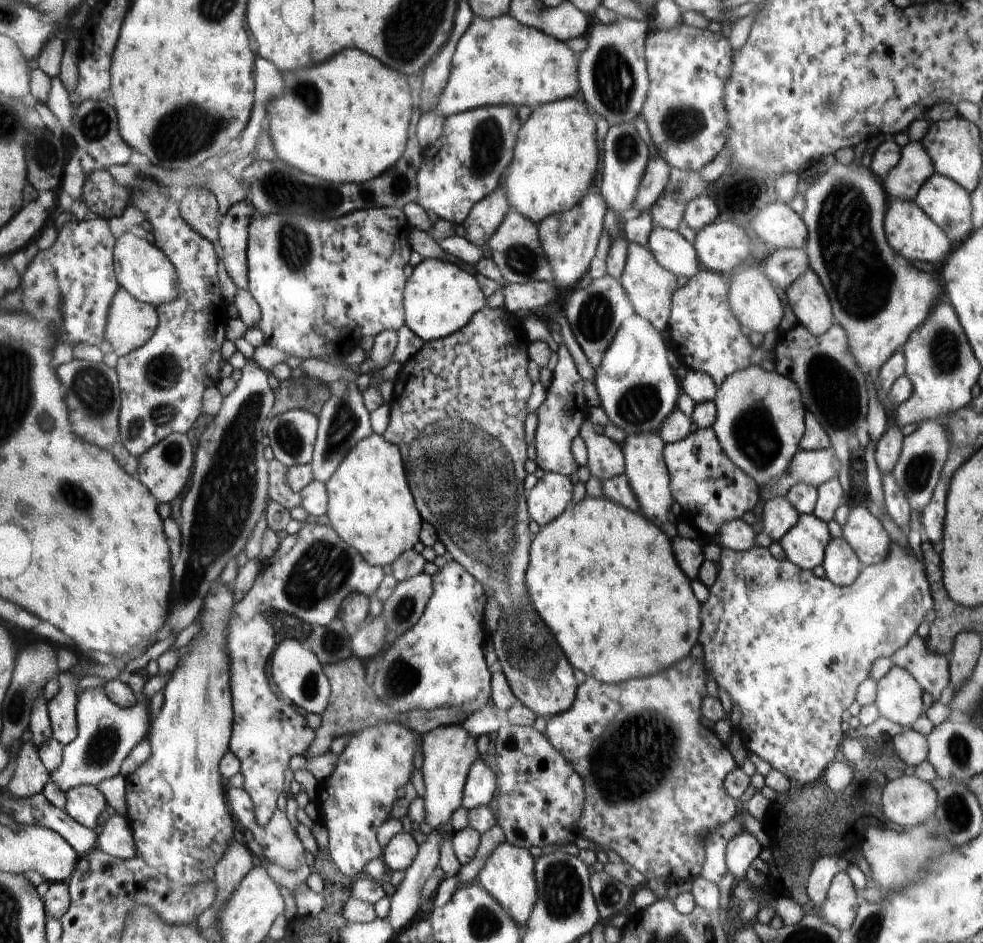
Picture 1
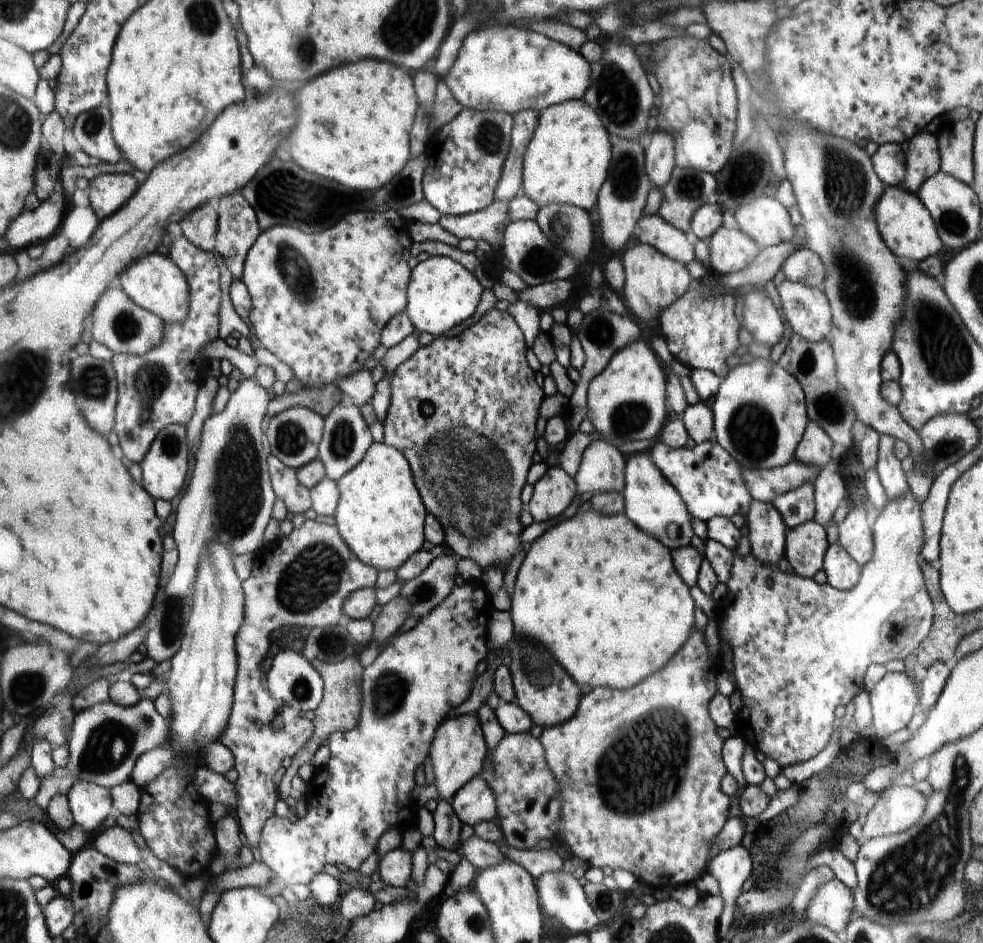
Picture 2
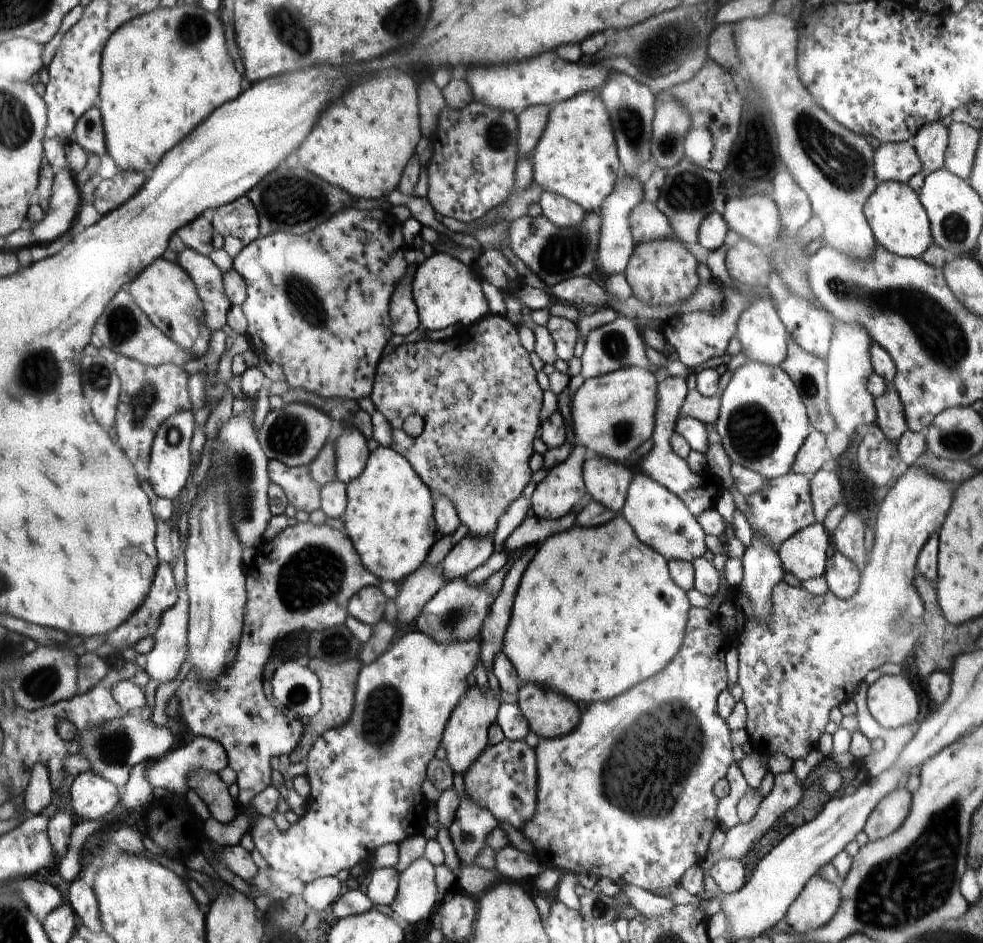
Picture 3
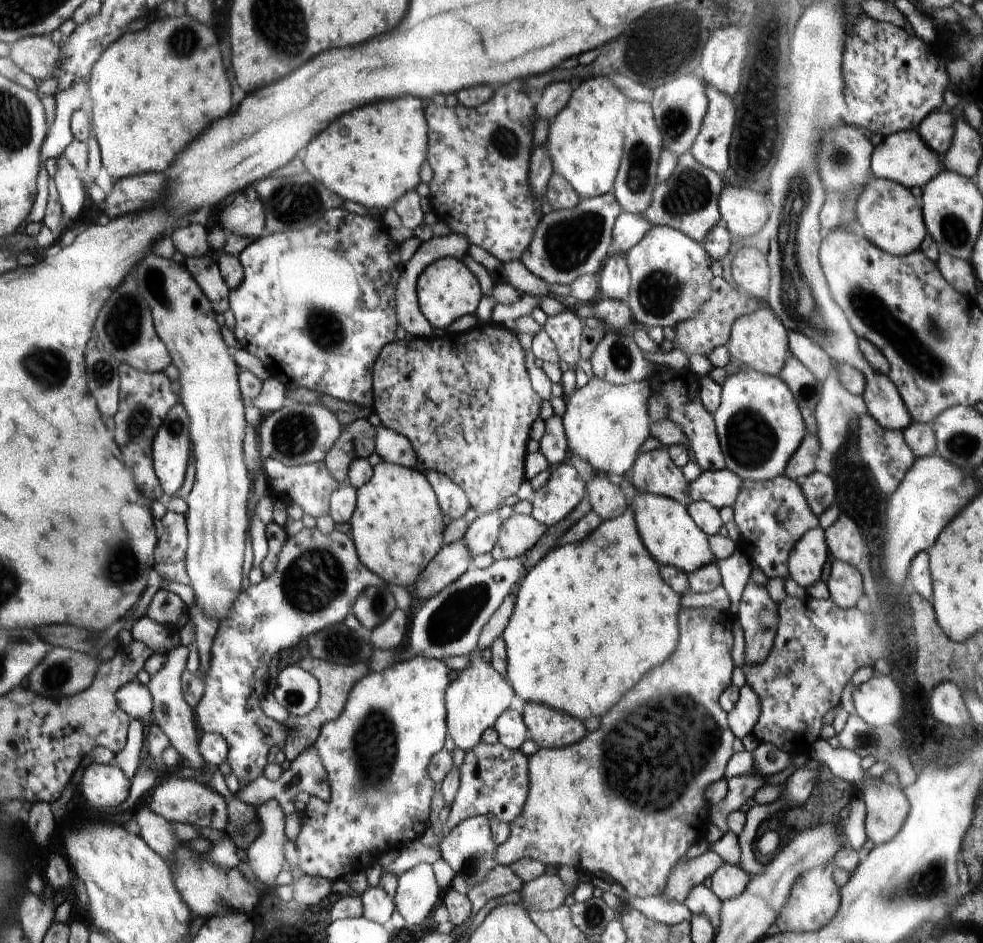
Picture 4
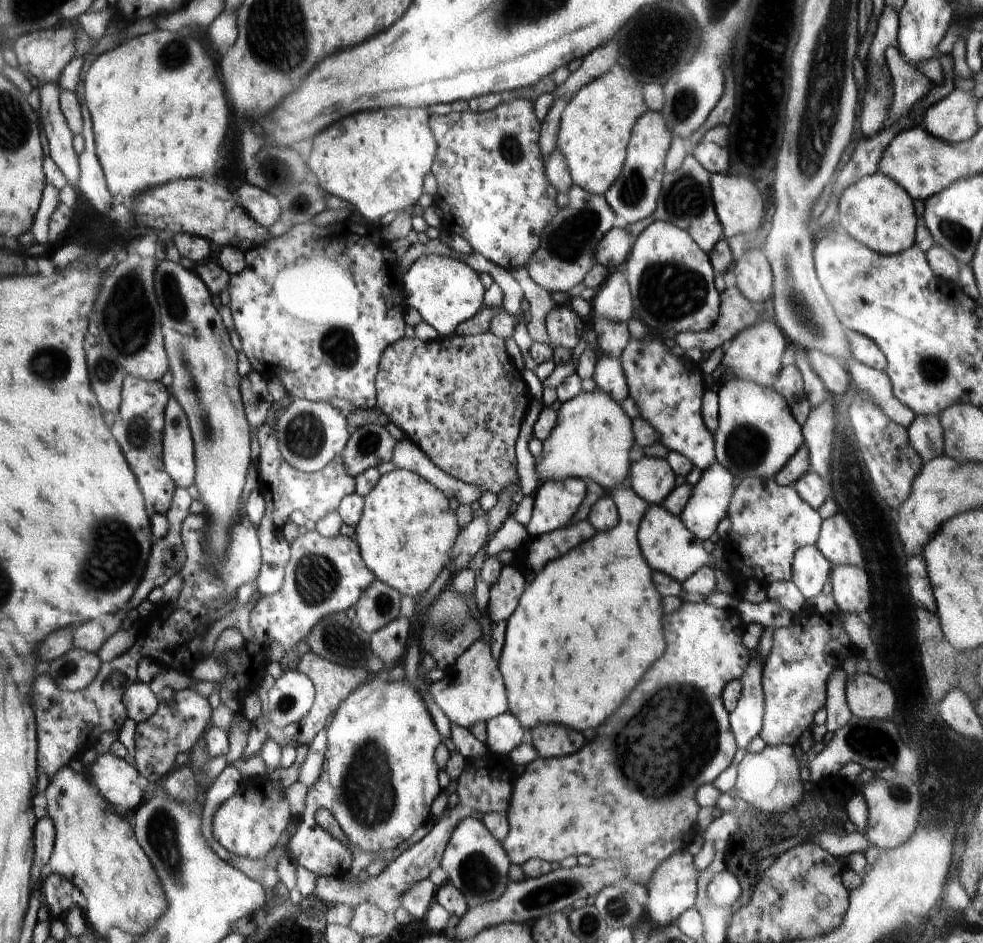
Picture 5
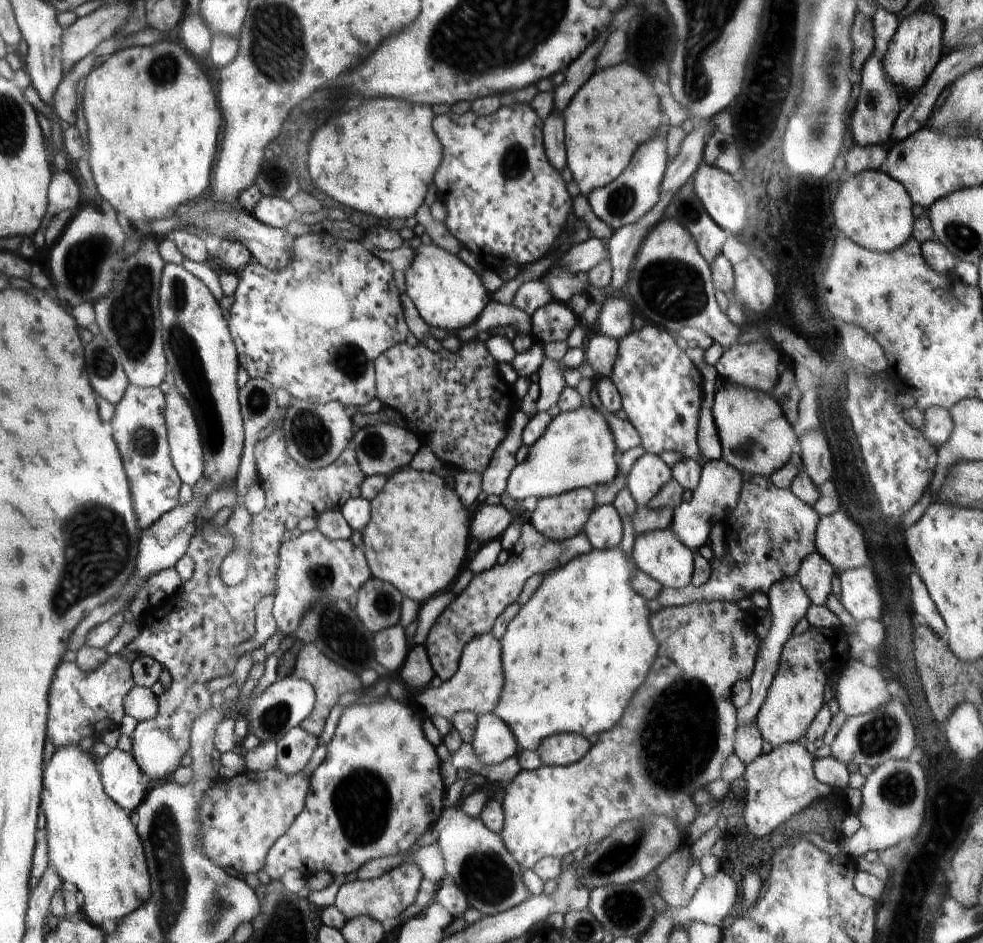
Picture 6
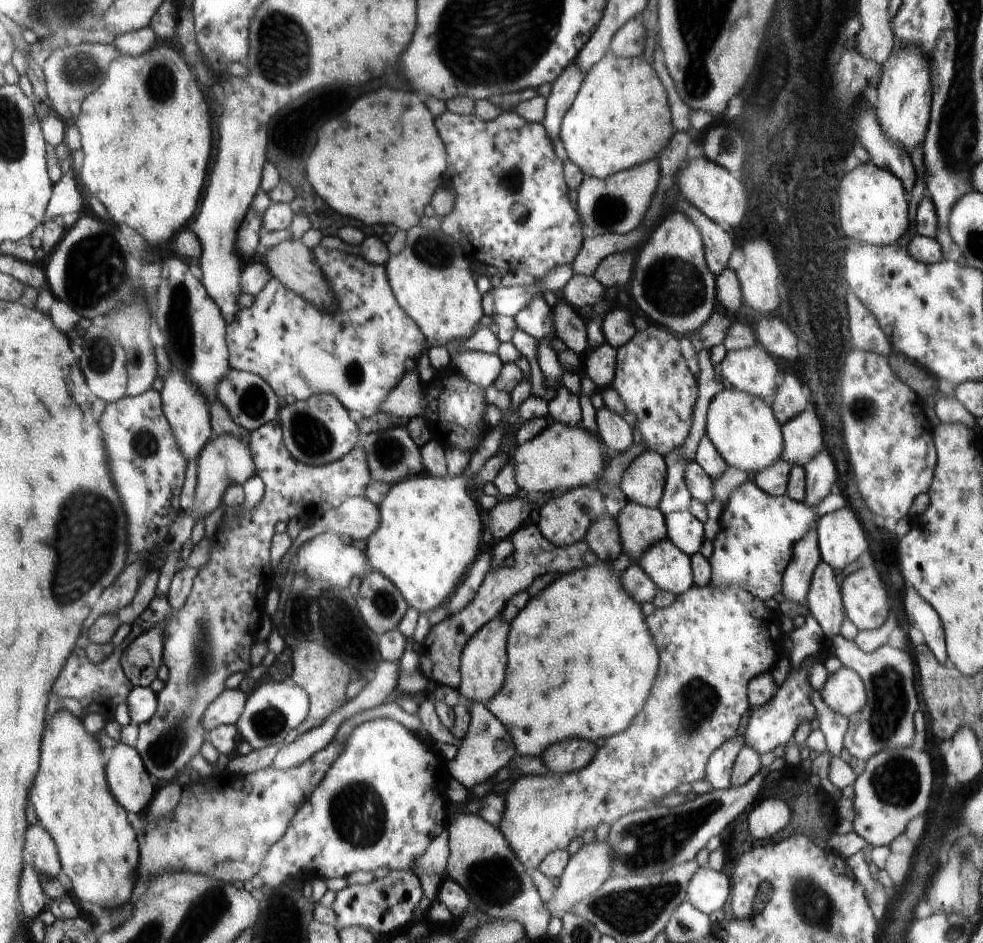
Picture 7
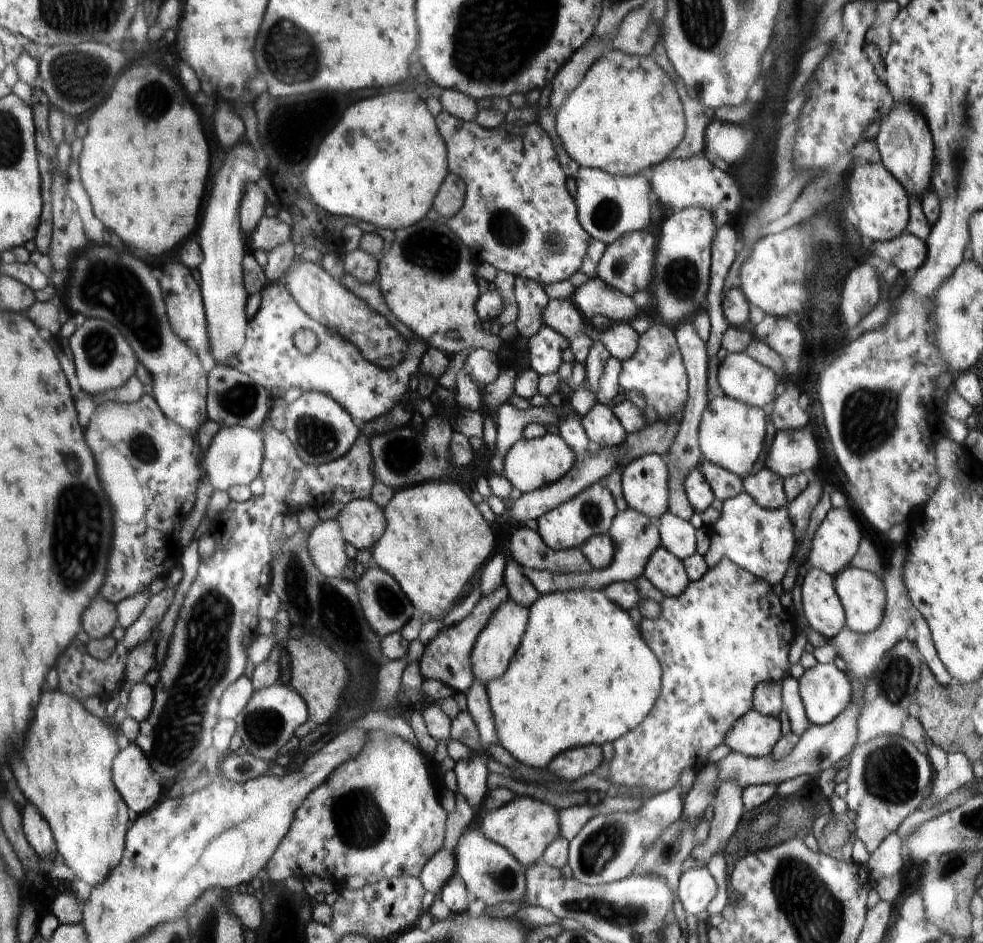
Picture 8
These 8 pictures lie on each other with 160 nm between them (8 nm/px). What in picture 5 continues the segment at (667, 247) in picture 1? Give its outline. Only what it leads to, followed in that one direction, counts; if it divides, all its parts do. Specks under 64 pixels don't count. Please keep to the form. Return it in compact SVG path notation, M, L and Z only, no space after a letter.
M622 223L613 226L596 244L593 259L610 270L626 262L632 252L633 239Z

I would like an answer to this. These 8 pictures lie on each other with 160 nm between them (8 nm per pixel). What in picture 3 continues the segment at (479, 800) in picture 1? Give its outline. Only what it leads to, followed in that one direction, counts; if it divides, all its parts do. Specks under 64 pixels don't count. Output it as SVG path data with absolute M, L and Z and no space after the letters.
M453 776L453 789L460 796L460 804L448 832L460 864L474 865L476 854L486 847L486 836L499 824L488 808L480 806L476 800L472 802L464 792L463 776Z

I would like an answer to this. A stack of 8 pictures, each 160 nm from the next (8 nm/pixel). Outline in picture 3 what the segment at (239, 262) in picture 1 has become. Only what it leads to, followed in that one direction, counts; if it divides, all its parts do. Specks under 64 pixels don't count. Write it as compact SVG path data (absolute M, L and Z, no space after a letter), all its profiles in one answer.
M248 195L220 207L213 218L216 232L226 238L225 250L233 260L260 238L260 216Z

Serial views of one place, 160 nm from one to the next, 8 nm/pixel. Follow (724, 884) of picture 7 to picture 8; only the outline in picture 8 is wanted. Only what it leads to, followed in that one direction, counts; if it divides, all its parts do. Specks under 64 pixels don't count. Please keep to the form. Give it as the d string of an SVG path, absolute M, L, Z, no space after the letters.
M694 867L679 876L678 893L684 912L697 916L716 896L716 882L707 868Z

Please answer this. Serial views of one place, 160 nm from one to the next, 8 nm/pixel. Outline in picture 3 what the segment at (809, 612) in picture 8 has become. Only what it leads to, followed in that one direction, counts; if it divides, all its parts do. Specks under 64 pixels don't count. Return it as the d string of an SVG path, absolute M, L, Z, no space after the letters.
M816 522L794 534L780 546L778 556L782 568L786 573L798 578L801 584L824 574L826 560L828 560L826 552L830 546L824 528L825 526Z

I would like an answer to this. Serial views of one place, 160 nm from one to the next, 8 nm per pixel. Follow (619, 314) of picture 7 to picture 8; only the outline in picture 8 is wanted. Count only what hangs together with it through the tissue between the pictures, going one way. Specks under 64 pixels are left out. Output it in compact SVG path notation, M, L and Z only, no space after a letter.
M629 322L614 323L600 334L600 342L608 352L619 361L630 359L639 348L640 335L632 329Z

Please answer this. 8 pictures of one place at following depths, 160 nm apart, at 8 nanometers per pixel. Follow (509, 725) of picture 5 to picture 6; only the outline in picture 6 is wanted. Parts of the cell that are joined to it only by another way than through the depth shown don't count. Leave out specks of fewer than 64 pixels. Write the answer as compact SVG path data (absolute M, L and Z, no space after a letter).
M493 712L477 716L473 733L471 745L483 765L492 767L518 754L511 728Z

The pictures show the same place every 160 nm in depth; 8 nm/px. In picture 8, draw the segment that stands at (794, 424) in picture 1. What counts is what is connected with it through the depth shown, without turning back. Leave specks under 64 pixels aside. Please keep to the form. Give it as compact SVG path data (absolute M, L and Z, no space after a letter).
M729 396L712 399L702 413L698 429L698 446L702 462L729 470L743 480L758 462L766 438L767 410L734 400Z

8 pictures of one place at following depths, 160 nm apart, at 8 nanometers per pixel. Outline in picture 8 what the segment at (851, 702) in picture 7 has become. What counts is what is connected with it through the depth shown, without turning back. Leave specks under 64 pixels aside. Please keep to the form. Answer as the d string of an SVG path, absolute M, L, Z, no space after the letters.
M833 662L817 663L799 678L799 693L812 726L838 718L853 698L852 685Z

